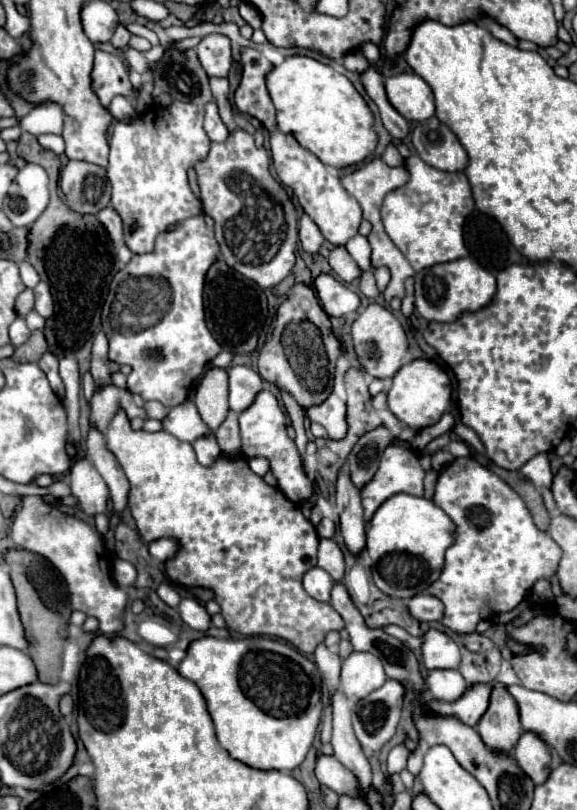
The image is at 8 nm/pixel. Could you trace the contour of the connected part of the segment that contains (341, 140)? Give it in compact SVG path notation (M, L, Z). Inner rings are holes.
M294 55L268 73L266 85L268 85L270 97L276 107L278 129L284 133L292 133L296 137L296 141L302 147L306 147L308 151L312 151L324 165L344 169L344 167L364 161L366 157L370 157L374 153L374 149L378 145L378 133L372 129L374 115L372 115L368 103L364 101L364 97L356 91L356 87L352 85L352 81L348 77L340 75L338 71L334 71L332 67L328 67L316 59Z

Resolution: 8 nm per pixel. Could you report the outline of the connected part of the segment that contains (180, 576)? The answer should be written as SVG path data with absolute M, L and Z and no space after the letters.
M118 411L110 421L106 439L108 449L116 455L130 481L128 507L142 539L156 541L168 537L178 541L178 553L166 561L166 575L178 585L212 589L228 629L240 635L280 637L302 653L314 653L328 631L344 629L336 609L330 603L312 599L302 587L304 573L316 567L318 533L314 525L302 515L300 505L256 475L244 457L220 455L214 465L204 467L198 463L190 443L166 431L132 431L124 411Z

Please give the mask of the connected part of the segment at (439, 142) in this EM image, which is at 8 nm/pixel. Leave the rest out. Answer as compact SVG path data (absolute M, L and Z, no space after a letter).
M436 117L414 127L412 145L424 163L442 171L462 171L468 163L458 137Z

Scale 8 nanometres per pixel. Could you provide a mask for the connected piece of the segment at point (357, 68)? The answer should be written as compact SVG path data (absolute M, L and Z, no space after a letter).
M360 51L348 53L348 55L342 59L342 65L344 65L348 71L354 71L354 73L364 73L366 69L374 67L374 63L370 63Z

